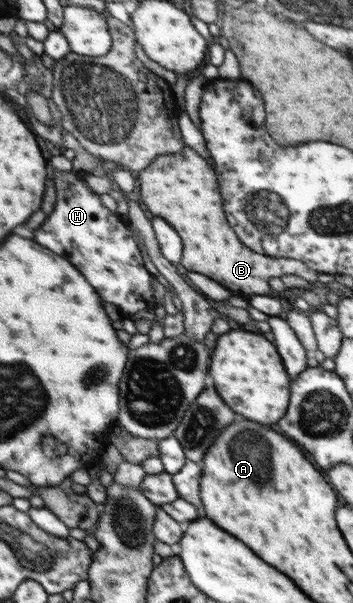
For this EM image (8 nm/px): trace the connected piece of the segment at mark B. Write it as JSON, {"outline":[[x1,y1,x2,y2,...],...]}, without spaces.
{"outline":[[188,146,178,153,155,157,146,169,137,172,135,197,145,211,157,218,165,218,171,228,181,236,183,256,180,267,185,268,229,288,233,294,271,294,267,280,273,276,295,274,308,283,316,283,317,273,303,262,290,258,271,258,257,254,227,226,217,190,213,170]]}

